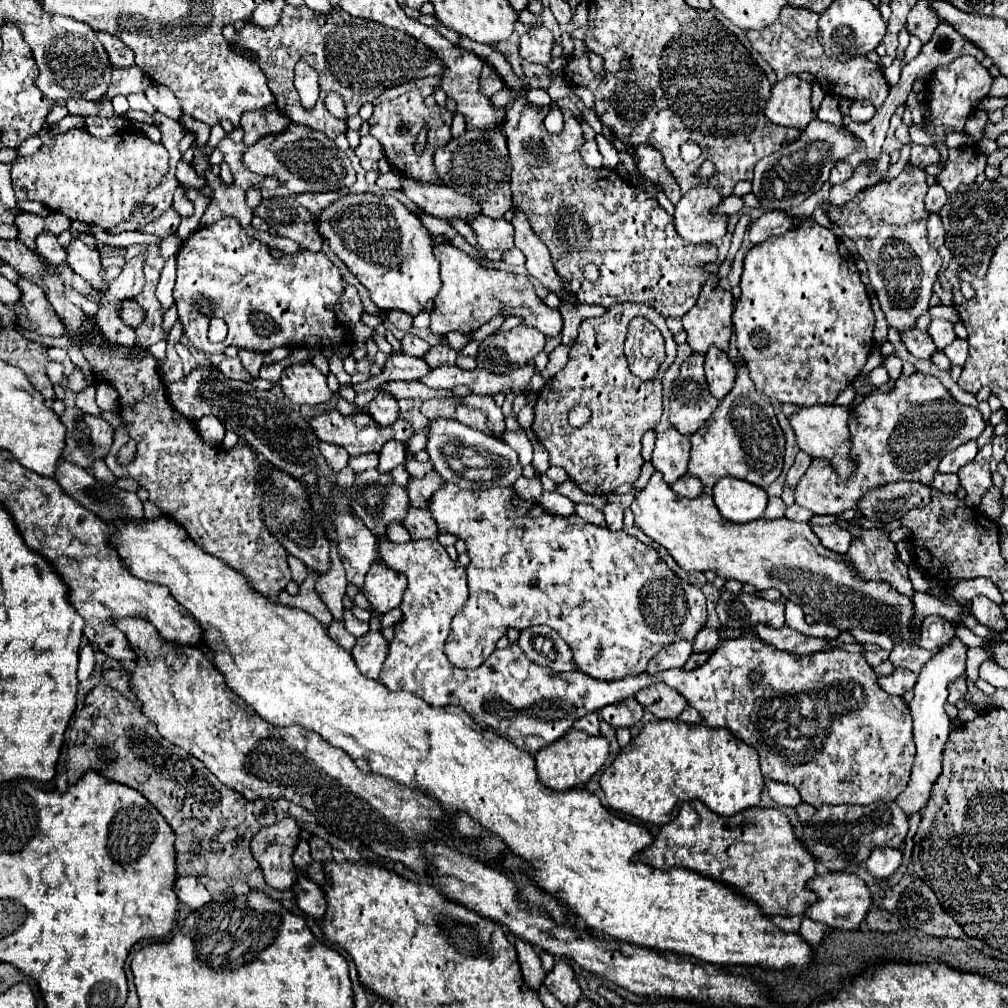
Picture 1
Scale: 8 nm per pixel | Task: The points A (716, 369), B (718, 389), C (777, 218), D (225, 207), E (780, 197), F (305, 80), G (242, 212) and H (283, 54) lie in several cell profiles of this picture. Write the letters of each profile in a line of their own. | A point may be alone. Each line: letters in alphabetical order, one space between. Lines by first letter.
A B
C
D G
E
F
H

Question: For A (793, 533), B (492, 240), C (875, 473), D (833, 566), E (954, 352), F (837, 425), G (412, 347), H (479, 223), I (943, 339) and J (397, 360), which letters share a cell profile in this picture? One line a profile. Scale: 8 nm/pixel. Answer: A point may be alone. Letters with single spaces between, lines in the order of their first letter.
A D
B H
C
E
F
G
I
J

